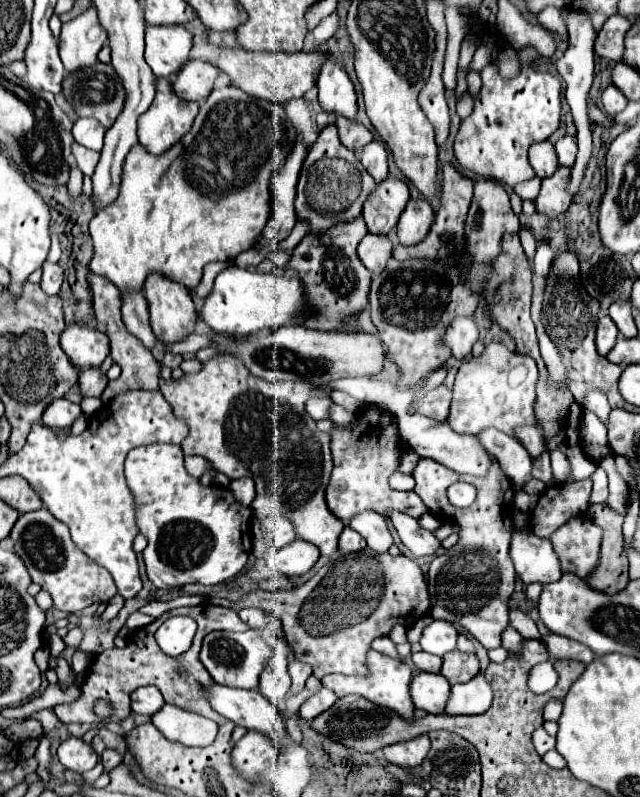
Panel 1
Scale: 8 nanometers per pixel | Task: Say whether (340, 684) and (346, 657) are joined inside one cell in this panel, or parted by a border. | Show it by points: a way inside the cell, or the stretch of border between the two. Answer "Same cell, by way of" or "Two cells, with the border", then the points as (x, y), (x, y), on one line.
Two cells, with the border (321, 680), (326, 675), (329, 674), (344, 674), (347, 676), (363, 676), (367, 674), (367, 654), (371, 648)

